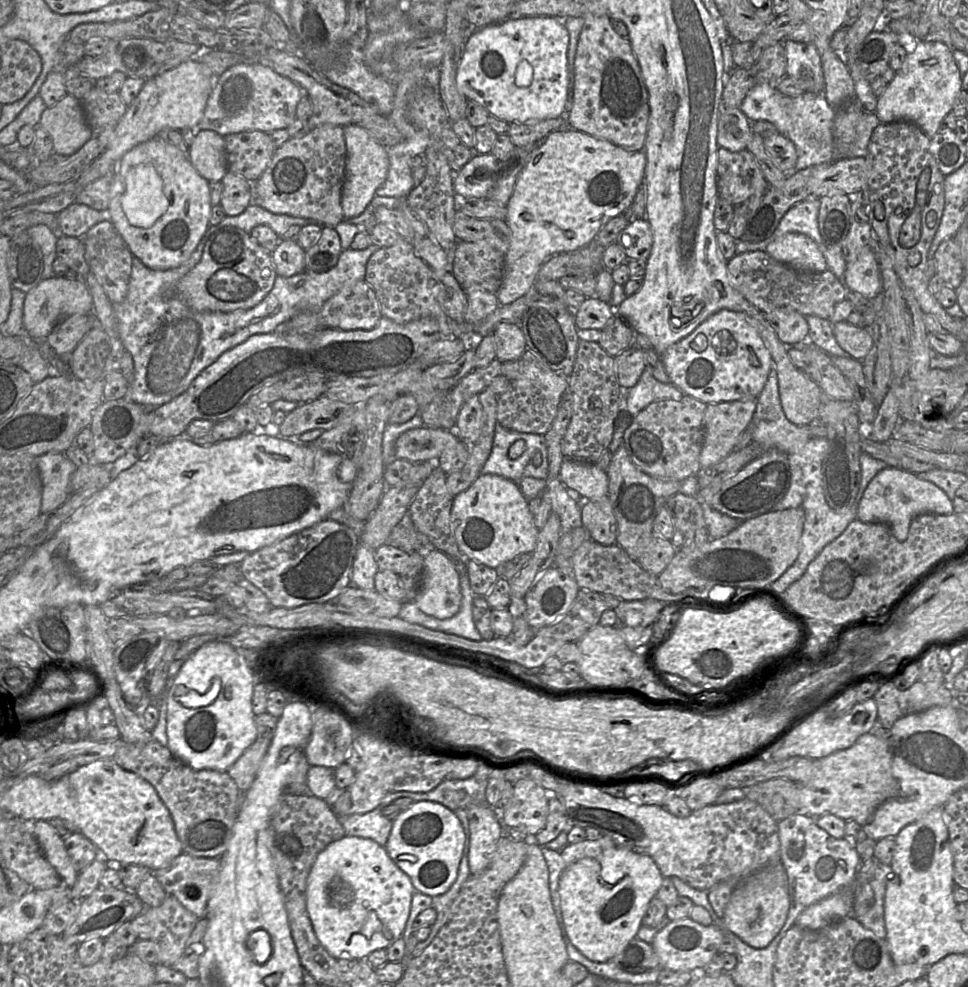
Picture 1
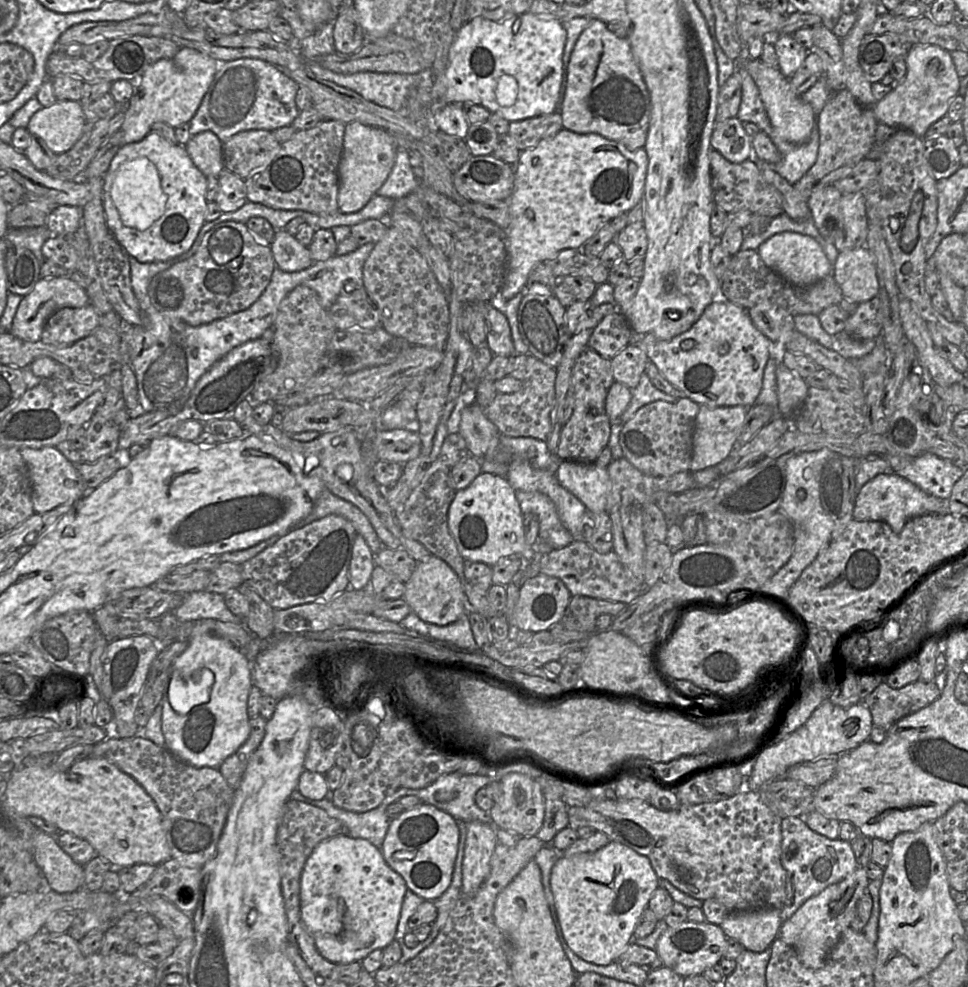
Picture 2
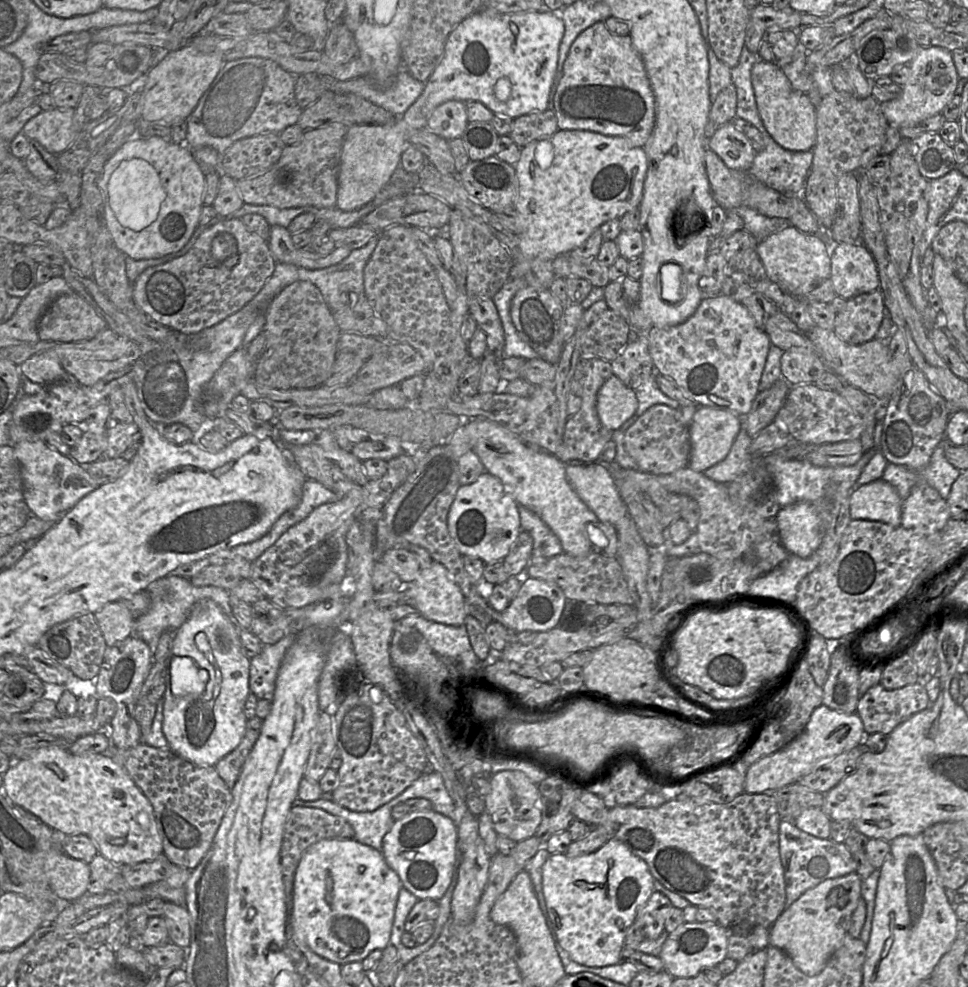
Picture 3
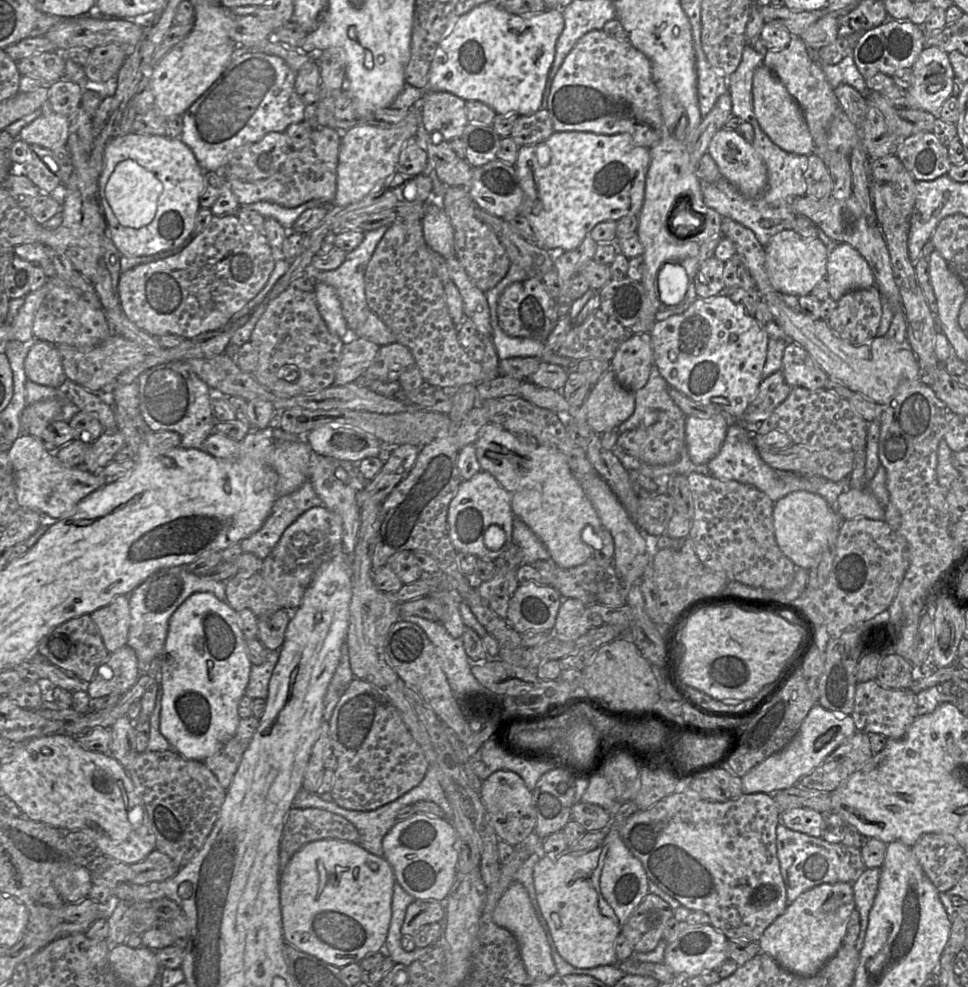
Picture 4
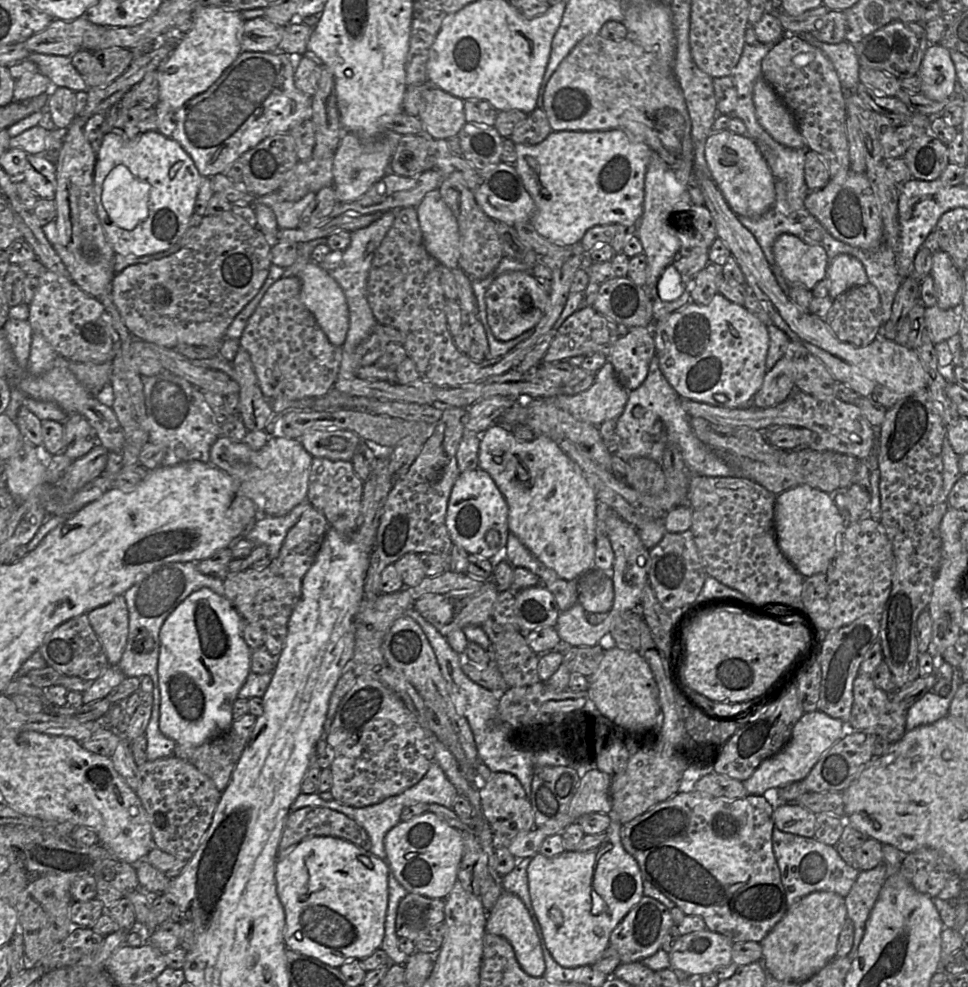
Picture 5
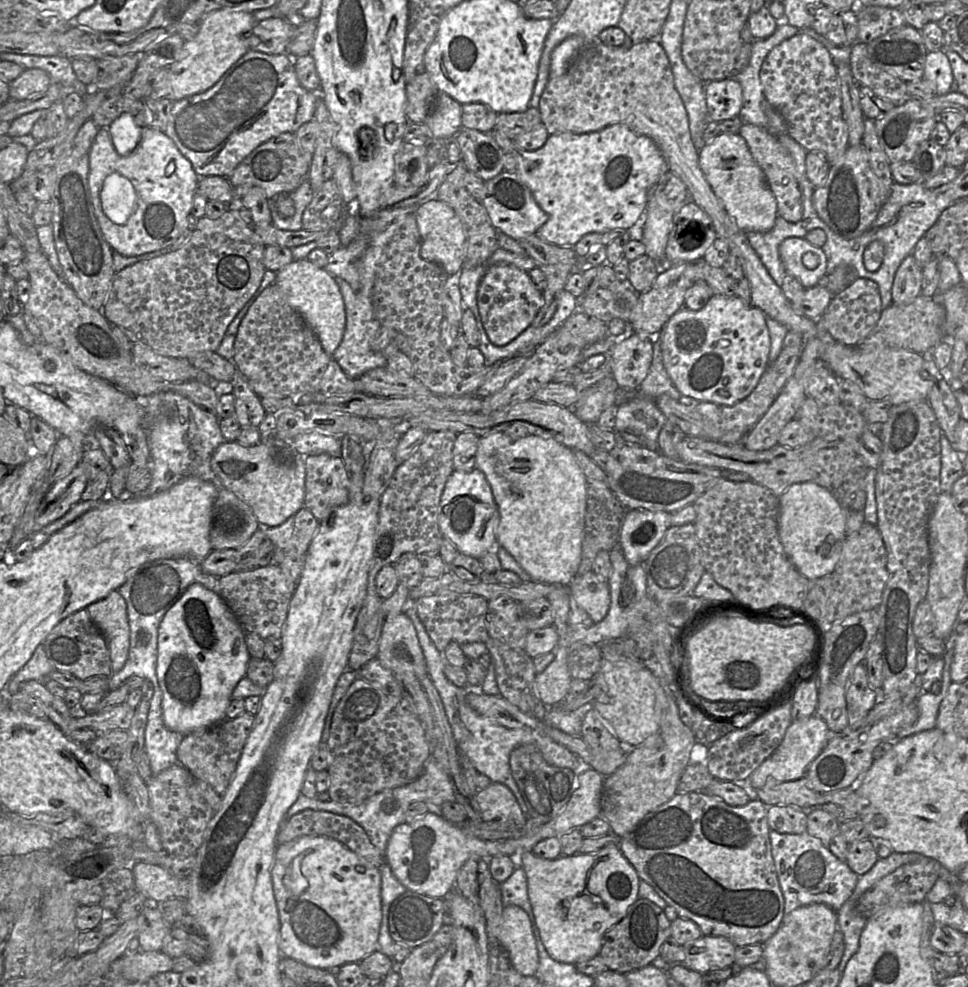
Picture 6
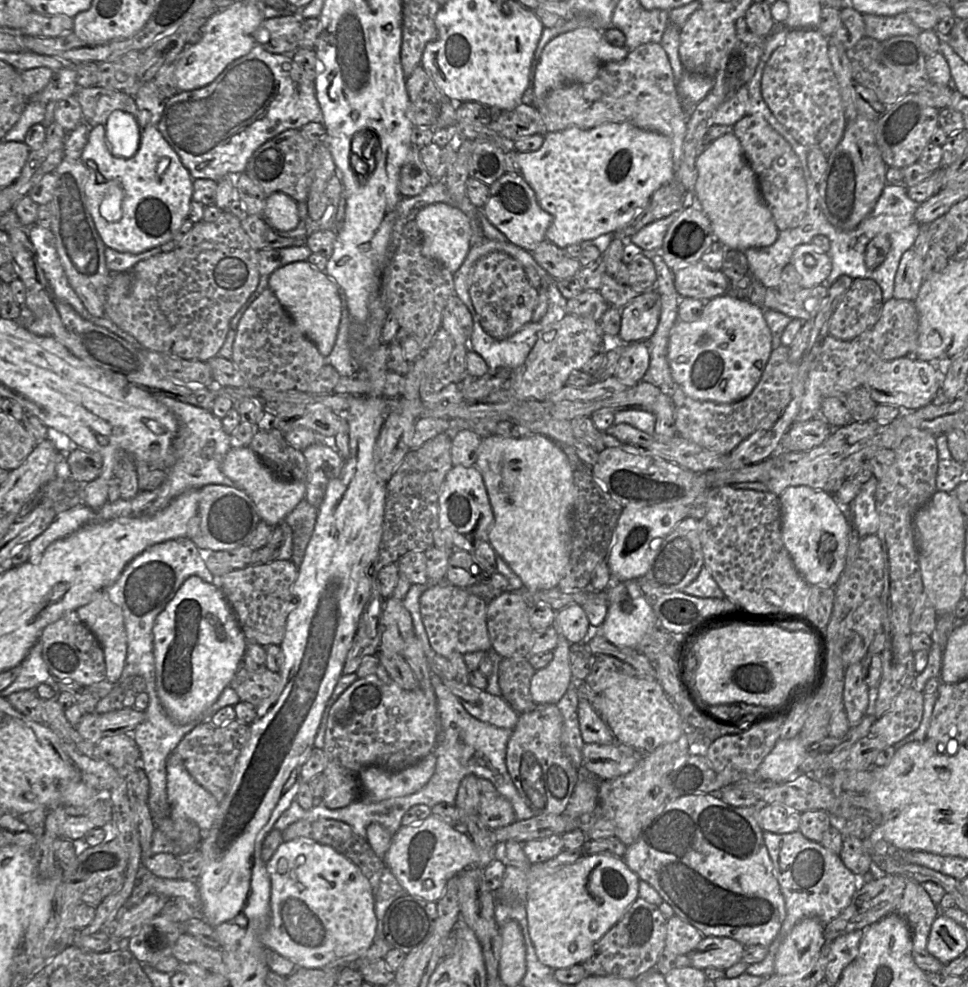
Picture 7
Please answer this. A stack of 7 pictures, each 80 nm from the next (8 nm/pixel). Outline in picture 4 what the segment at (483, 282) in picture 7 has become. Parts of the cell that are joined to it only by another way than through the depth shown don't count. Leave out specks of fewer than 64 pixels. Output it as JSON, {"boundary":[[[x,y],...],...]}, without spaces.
{"boundary":[[[528,278],[507,286],[497,304],[497,316],[501,329],[512,337],[526,337],[545,341],[558,320],[557,303],[541,280]]]}

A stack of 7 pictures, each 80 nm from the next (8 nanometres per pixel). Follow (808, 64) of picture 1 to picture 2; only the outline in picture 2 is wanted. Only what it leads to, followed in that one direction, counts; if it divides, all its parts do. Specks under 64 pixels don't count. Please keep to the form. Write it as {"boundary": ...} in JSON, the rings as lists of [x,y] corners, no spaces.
{"boundary":[[[791,34],[775,35],[773,44],[778,58],[778,67],[785,77],[792,76],[810,52],[799,44]]]}

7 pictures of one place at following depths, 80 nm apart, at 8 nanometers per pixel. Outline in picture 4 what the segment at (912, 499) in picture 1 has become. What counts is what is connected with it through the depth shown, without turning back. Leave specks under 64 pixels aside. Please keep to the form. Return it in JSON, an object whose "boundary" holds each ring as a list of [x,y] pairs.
{"boundary":[[[850,489],[841,493],[836,502],[836,511],[843,520],[885,519],[885,508],[868,489]]]}

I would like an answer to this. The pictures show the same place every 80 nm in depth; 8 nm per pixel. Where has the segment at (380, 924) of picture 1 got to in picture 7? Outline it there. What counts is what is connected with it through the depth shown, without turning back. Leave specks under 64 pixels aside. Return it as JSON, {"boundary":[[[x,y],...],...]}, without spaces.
{"boundary":[[[311,839],[282,841],[266,862],[270,877],[270,922],[261,936],[262,944],[292,960],[296,966],[322,968],[349,955],[365,952],[375,939],[377,919],[375,896],[358,866],[333,847]]]}

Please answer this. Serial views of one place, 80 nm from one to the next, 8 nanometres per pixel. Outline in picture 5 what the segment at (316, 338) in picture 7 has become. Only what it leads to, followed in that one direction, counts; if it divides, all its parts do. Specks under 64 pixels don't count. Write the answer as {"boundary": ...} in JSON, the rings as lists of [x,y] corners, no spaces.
{"boundary":[[[313,261],[305,265],[298,277],[303,304],[313,314],[330,343],[341,347],[349,327],[349,311],[341,287]]]}

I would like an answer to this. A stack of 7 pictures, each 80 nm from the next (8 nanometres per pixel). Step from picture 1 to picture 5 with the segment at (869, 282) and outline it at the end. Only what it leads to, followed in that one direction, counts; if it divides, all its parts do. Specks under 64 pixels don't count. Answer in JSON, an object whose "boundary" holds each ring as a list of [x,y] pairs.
{"boundary":[[[839,254],[828,265],[829,295],[835,299],[846,290],[869,283],[862,263],[848,254]]]}

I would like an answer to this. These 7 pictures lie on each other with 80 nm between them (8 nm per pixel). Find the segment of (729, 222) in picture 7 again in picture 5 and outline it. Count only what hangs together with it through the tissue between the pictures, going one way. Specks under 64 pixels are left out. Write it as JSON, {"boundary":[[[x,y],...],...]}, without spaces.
{"boundary":[[[728,129],[711,133],[704,155],[712,179],[725,201],[737,216],[758,217],[775,203],[775,179],[760,150],[748,135],[738,135]]]}

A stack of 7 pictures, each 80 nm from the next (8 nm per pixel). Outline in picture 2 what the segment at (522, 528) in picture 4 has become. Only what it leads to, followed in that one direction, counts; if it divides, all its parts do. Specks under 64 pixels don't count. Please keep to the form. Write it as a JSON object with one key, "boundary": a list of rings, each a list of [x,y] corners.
{"boundary":[[[516,491],[516,497],[523,514],[533,513],[539,520],[539,539],[548,543],[552,549],[560,549],[575,541],[572,534],[561,523],[556,506],[545,494],[537,491]]]}

